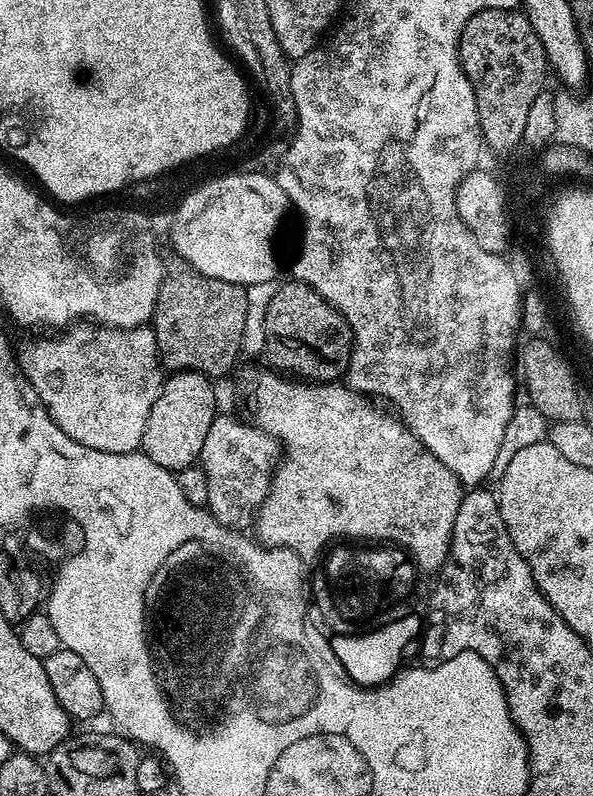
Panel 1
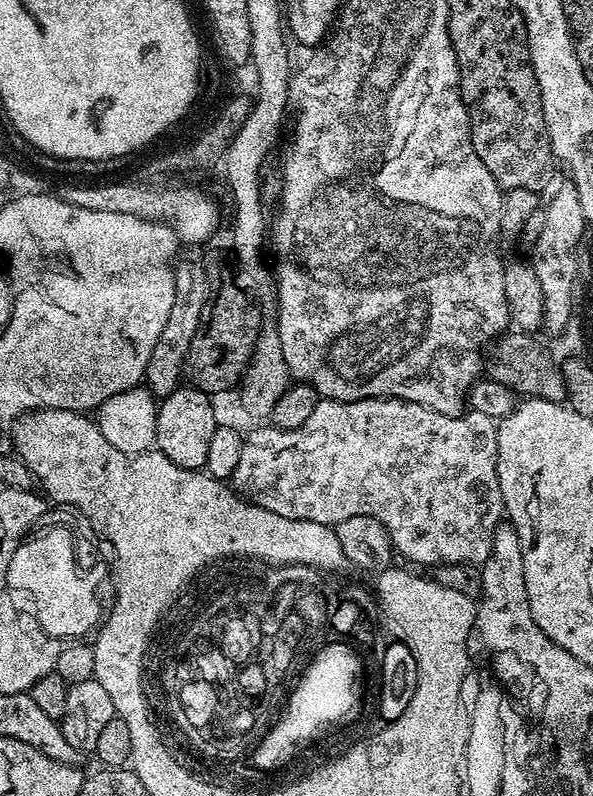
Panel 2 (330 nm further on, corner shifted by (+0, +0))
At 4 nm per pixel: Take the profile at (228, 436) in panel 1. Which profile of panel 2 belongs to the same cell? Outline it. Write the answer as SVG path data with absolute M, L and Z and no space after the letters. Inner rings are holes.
M371 396L368 400L320 399L314 414L297 428L259 426L244 436L242 454L230 484L251 504L274 510L282 518L338 526L350 518L373 516L386 530L393 549L416 564L483 565L494 530L505 515L496 473L497 421L465 410L458 416L438 414L409 400Z

